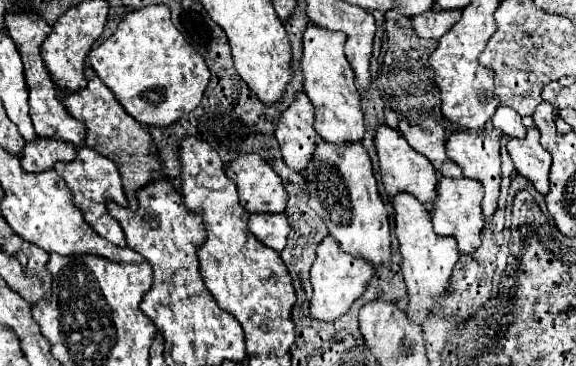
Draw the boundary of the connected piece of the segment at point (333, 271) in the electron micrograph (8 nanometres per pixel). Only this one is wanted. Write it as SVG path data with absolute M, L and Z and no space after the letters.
M331 234L325 236L317 246L317 258L311 266L311 284L313 284L313 298L309 304L311 316L325 322L333 322L339 316L343 316L353 304L353 300L357 300L363 294L373 272L375 268L371 262L343 252L339 242L333 240Z

